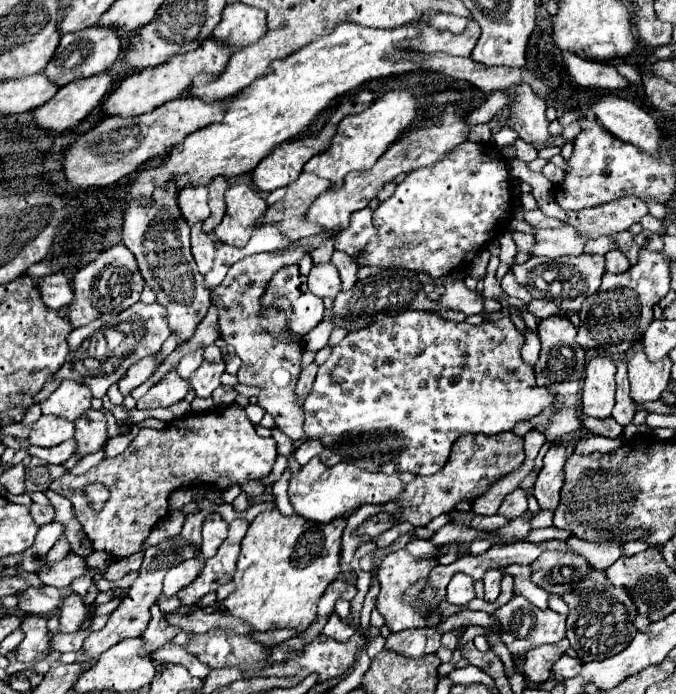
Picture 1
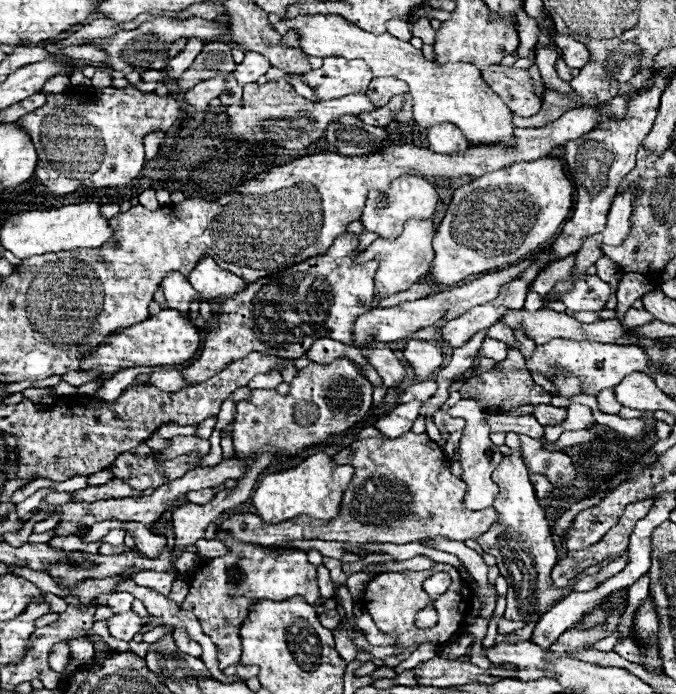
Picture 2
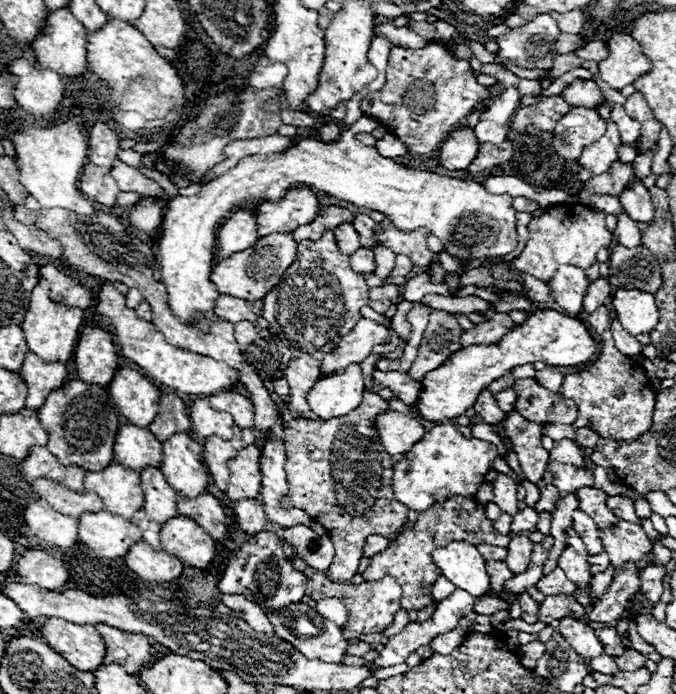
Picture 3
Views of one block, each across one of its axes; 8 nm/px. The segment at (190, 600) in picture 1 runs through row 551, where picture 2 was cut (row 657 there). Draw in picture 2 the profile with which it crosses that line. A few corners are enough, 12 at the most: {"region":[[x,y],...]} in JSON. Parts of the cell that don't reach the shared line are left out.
{"region":[[218,530],[228,552],[194,570],[182,610],[224,670],[252,604],[320,598],[304,550]]}

